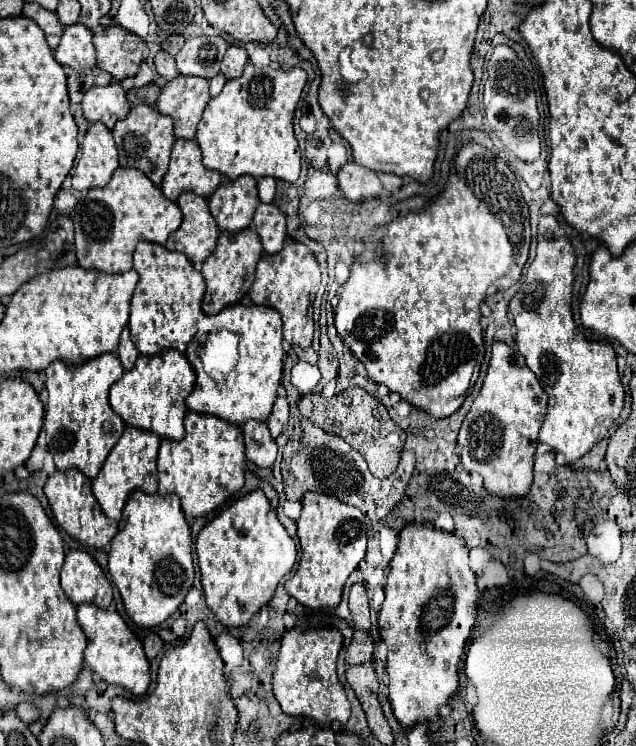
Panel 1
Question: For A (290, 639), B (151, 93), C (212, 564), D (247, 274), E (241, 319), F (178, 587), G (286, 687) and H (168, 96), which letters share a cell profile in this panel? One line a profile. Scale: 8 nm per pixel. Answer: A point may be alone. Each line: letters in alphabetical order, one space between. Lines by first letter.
A G
B
C
D
E
F
H

